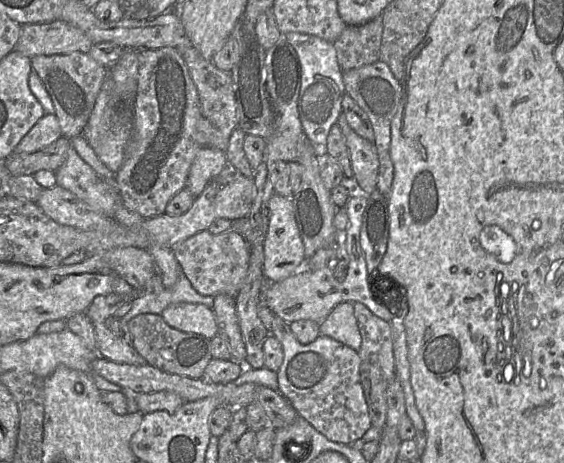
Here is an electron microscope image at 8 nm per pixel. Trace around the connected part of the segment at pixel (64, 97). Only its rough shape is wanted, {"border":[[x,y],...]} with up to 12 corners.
{"border":[[82,52],[31,65],[62,136],[80,135],[107,78]]}

